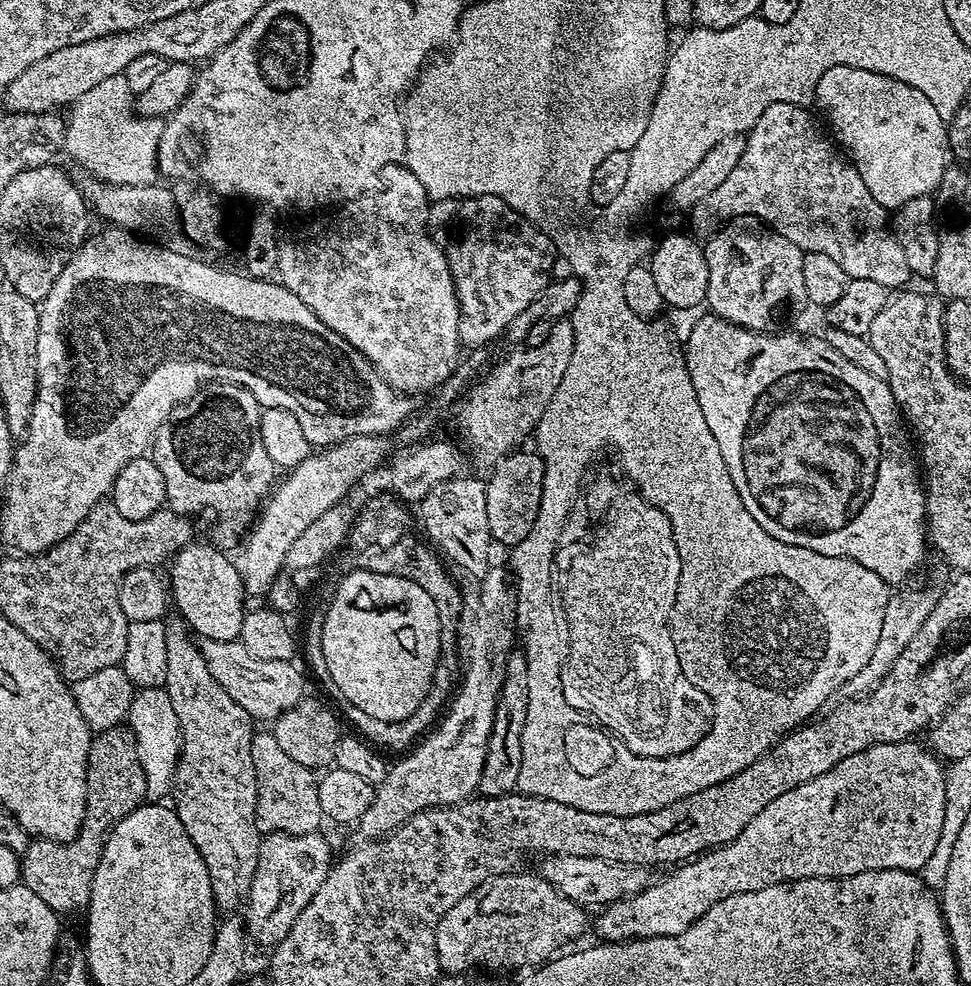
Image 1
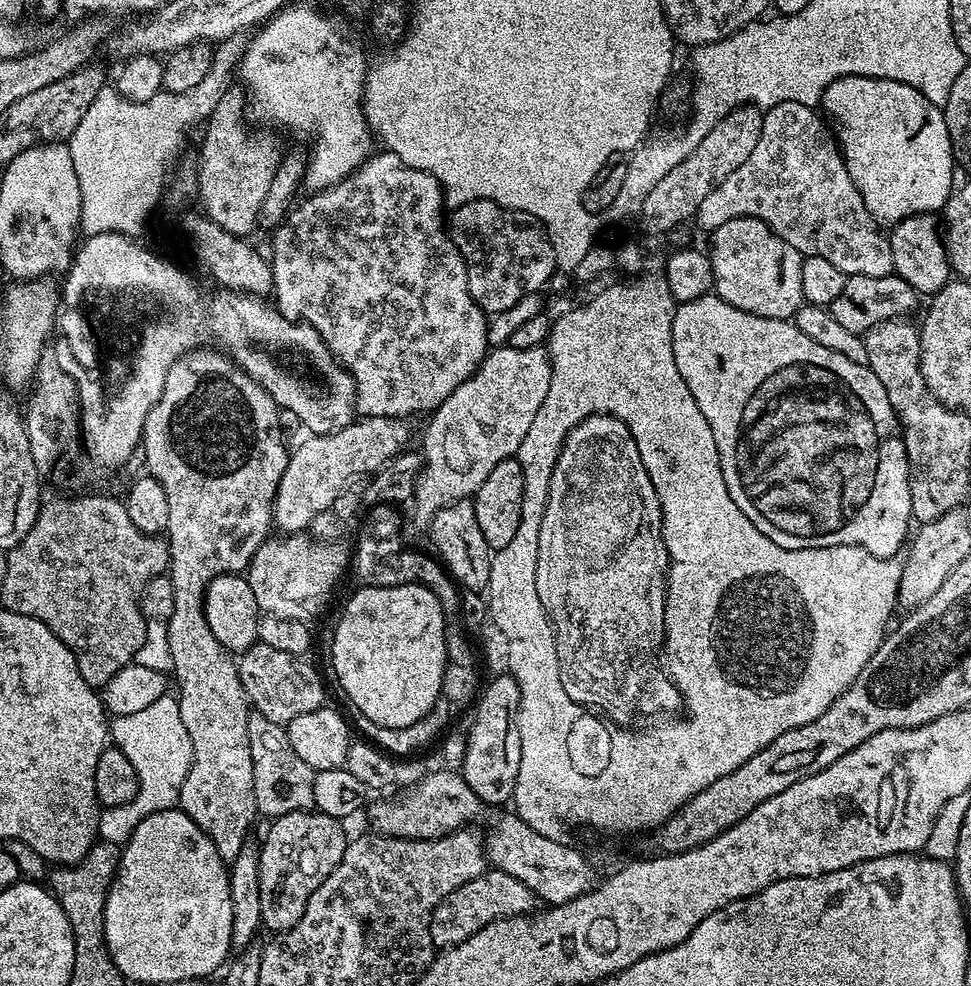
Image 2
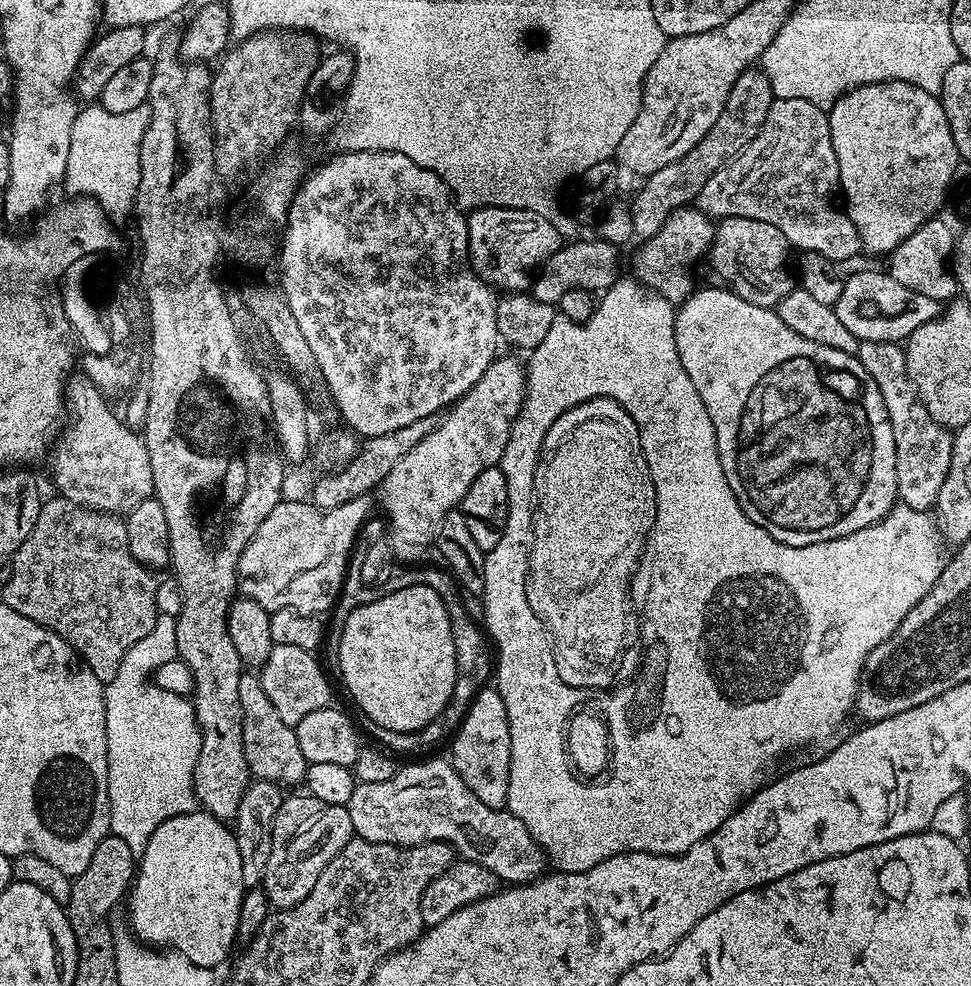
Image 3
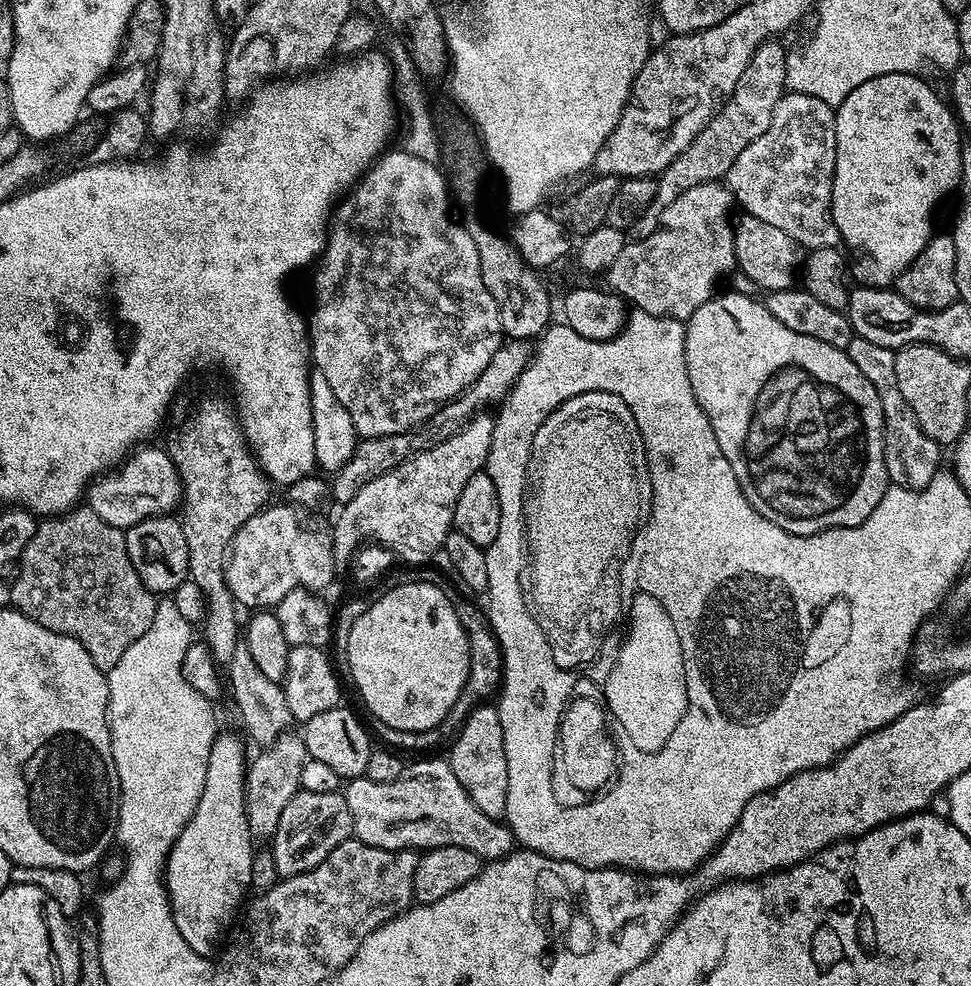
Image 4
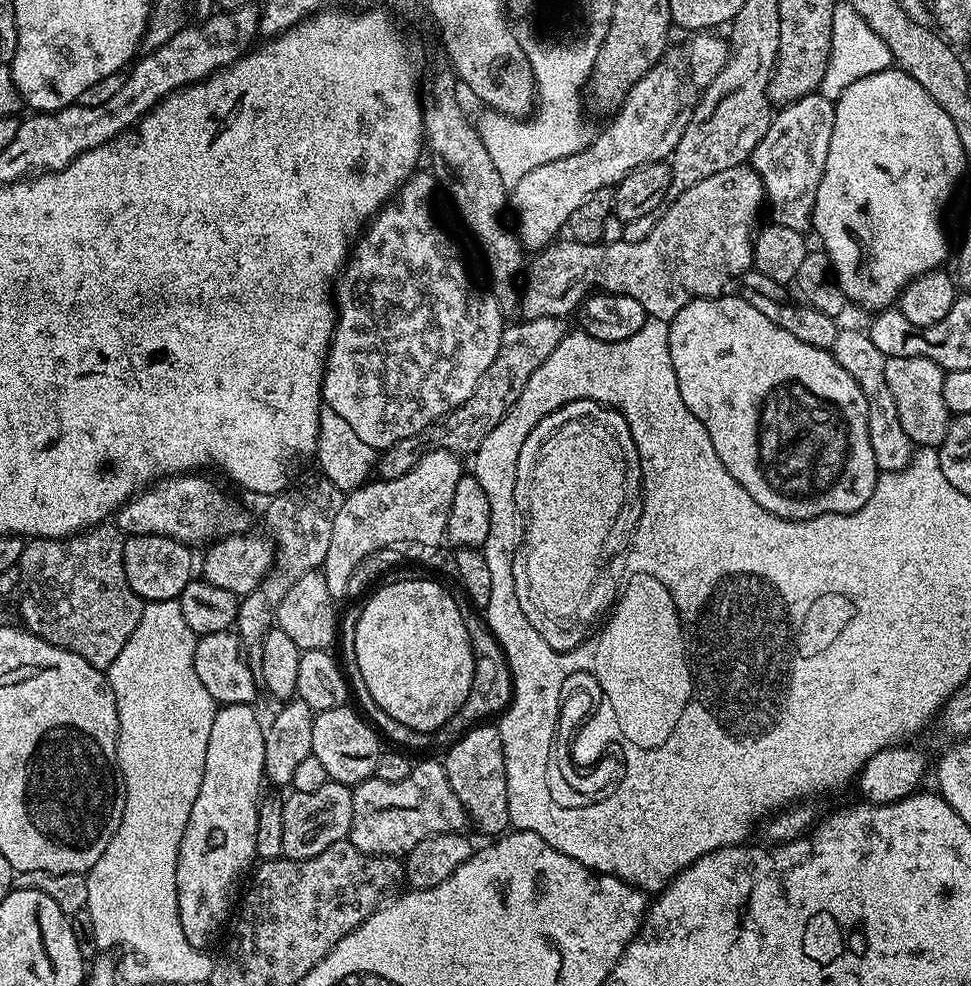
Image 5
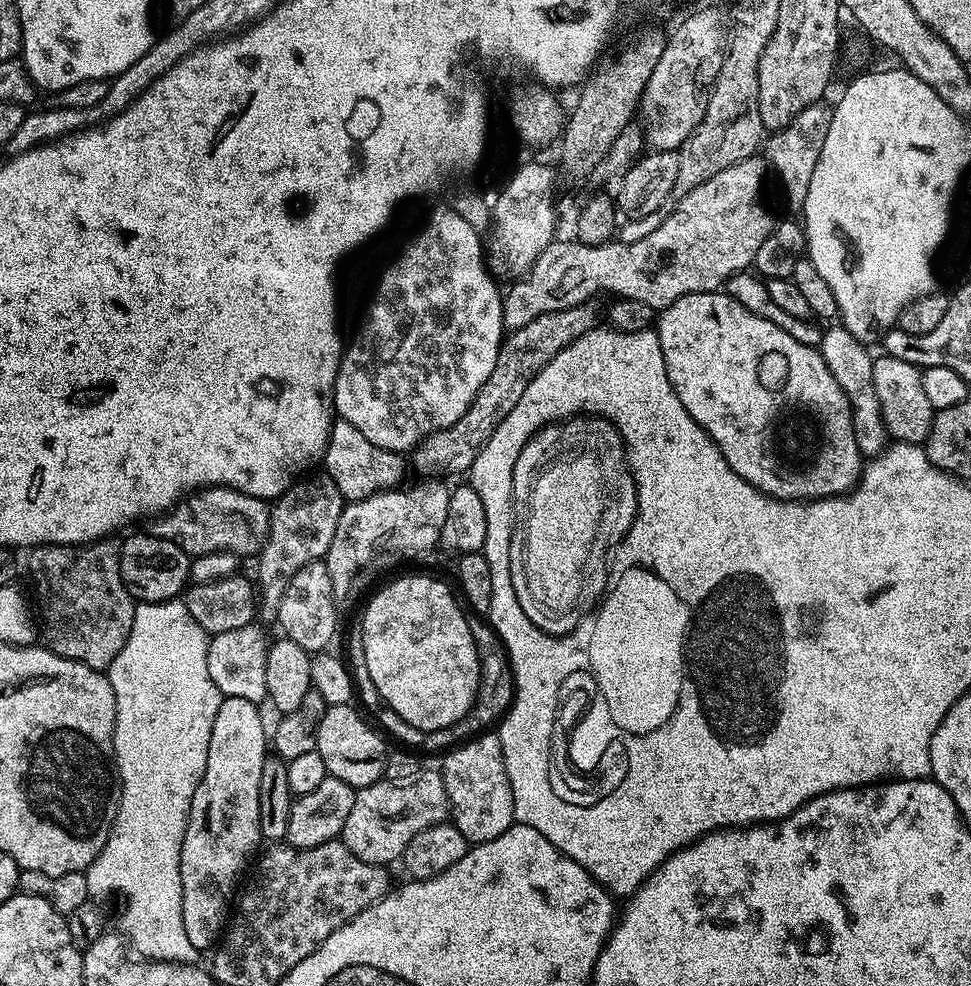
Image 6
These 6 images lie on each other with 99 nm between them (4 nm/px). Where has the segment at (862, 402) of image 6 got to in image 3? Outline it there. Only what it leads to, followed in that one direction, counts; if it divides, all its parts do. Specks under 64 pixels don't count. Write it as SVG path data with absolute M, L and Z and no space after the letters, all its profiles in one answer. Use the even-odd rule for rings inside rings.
M865 340L858 353L866 374L874 378L890 418L890 430L894 430L894 454L896 455L896 494L899 503L928 512L940 497L942 486L954 459L954 436L949 429L934 422L920 402L912 379L906 370L904 349L890 340Z

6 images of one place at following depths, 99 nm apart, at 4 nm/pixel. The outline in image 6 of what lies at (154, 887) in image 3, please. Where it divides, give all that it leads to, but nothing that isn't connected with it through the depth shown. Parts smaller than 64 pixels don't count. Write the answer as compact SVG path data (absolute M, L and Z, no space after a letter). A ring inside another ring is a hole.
M245 698L221 699L218 714L214 714L214 730L210 730L206 770L202 782L198 782L198 790L194 790L188 811L180 855L182 923L186 925L186 938L201 950L211 949L221 939L230 916L228 899L232 891L233 896L237 891L236 879L244 867L249 867L252 851L262 840L258 826L258 786L262 782L262 766L270 752L270 736L266 728L264 732L259 710L256 702Z

